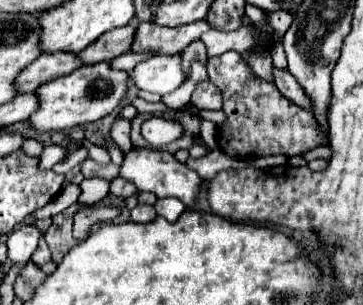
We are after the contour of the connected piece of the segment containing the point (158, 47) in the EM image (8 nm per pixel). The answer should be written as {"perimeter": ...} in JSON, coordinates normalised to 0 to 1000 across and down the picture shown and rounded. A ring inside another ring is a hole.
{"perimeter":[[[543,66],[521,79],[499,79],[488,92],[471,85],[438,85],[421,72],[388,72],[377,85],[377,118],[366,138],[366,170],[394,170],[394,164],[427,164],[433,177],[466,177],[466,170],[493,170],[515,144],[537,138],[554,125],[554,111],[576,105],[581,85],[570,66]]]}

